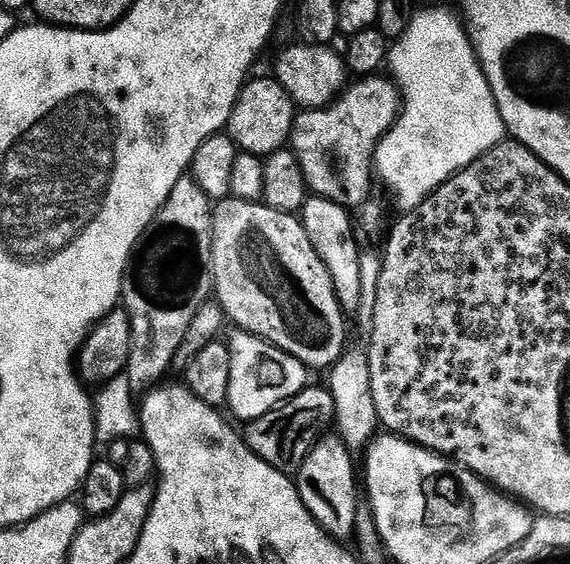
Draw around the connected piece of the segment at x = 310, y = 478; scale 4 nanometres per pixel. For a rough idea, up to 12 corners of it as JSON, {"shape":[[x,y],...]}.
{"shape":[[324,435],[299,464],[299,499],[324,535],[354,535],[353,462]]}

